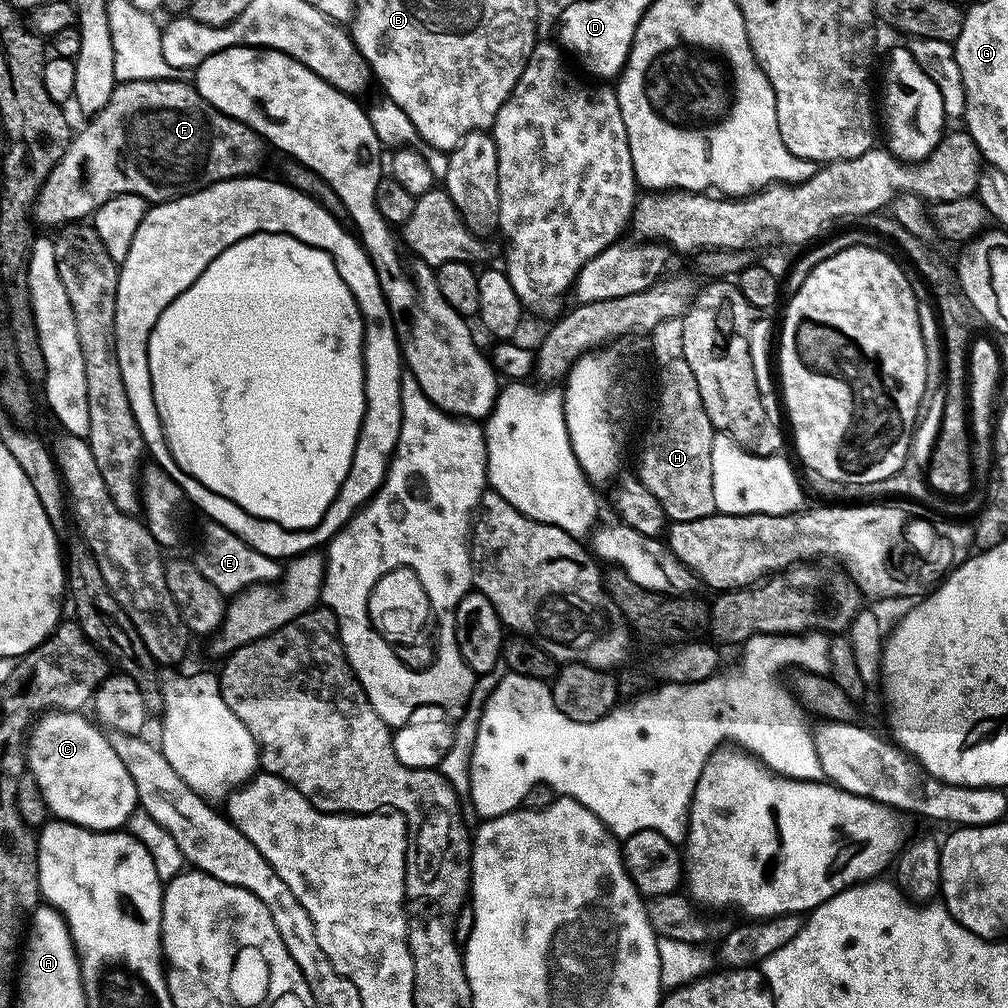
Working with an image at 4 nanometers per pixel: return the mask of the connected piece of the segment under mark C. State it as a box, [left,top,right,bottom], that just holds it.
[26,710,138,832]

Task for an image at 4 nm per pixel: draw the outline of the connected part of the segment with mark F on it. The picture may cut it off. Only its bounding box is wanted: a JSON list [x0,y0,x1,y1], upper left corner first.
[34,79,266,226]

